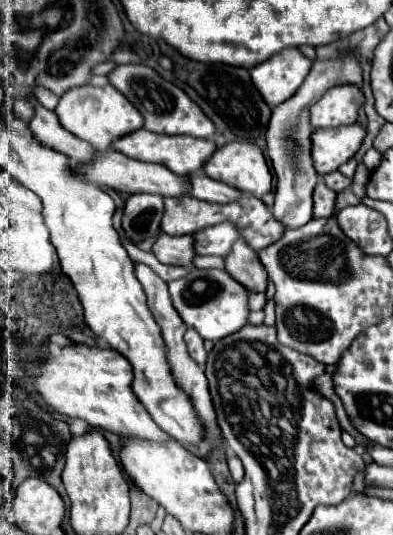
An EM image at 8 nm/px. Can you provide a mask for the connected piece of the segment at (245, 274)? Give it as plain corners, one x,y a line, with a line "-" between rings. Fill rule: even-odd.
243,239
233,245
233,251
227,255
225,269
249,291
267,289
267,271
263,269
263,265
259,265
257,251
253,251

